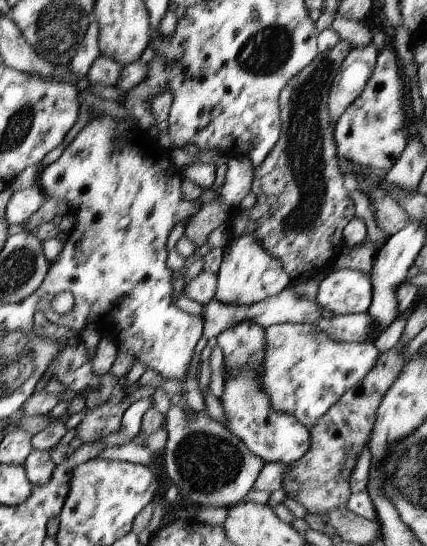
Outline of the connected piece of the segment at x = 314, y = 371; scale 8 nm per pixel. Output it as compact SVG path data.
M282 323L264 328L267 350L260 380L272 406L296 415L309 429L340 401L349 389L363 381L379 361L374 342L337 342L313 324Z

